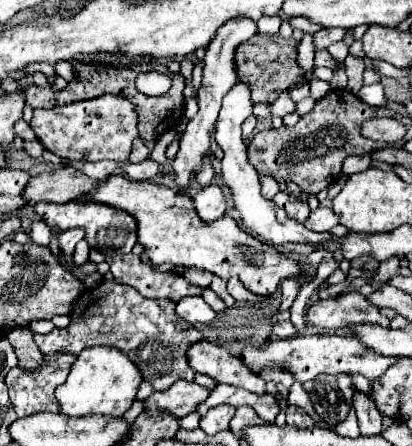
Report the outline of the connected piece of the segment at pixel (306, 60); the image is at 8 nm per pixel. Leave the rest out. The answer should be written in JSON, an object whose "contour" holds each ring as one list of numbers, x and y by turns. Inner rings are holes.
{"contour":[[303,35,303,41,297,47,297,65,305,71,311,71,313,69,313,55,315,55,313,39,311,39,311,35]]}

